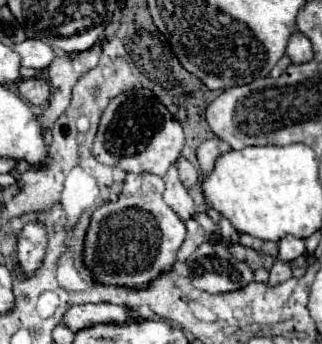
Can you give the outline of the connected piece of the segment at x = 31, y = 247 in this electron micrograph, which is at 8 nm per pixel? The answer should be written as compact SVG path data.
M39 222L27 224L19 236L17 248L19 248L17 256L19 256L23 270L27 274L33 274L41 266L41 260L45 256L45 248L47 248L45 226Z

